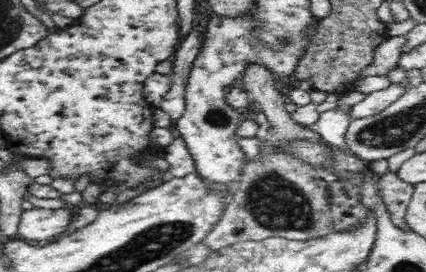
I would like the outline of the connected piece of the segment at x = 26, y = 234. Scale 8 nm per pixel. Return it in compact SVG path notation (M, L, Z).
M35 208L23 210L18 225L17 237L20 240L48 240L55 234L66 230L76 218L66 208L44 209Z

